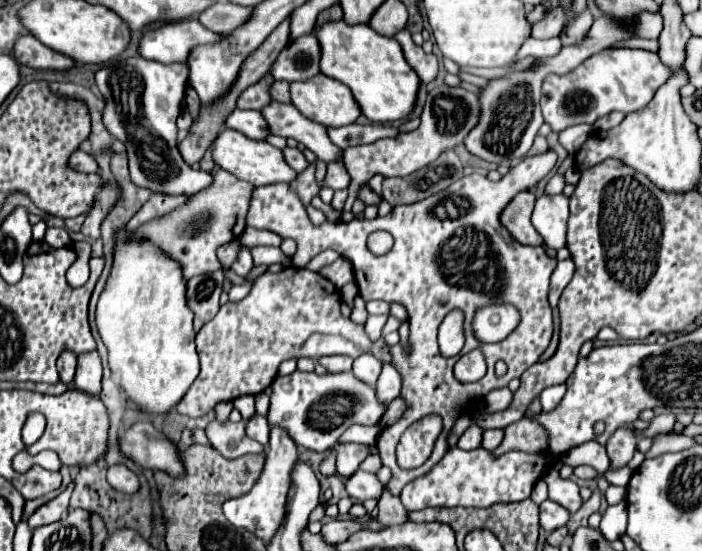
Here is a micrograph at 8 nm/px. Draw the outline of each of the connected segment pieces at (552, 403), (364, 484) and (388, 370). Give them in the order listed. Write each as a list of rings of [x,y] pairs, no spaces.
[[[561,383],[561,385],[553,385],[553,387],[547,387],[547,389],[541,393],[541,407],[543,407],[543,411],[545,411],[545,413],[553,411],[553,409],[561,403],[563,395],[565,395],[565,385],[563,385],[563,383]]]
[[[355,471],[355,475],[351,475],[347,479],[347,493],[351,499],[357,499],[357,501],[365,501],[365,499],[379,499],[381,491],[383,491],[383,485],[379,483],[377,475],[373,473],[365,473],[365,471]]]
[[[383,363],[383,369],[381,369],[381,374],[379,375],[377,387],[375,387],[379,403],[387,409],[389,403],[399,395],[399,391],[401,391],[401,377],[399,377],[399,373],[395,371],[393,365],[385,365]]]

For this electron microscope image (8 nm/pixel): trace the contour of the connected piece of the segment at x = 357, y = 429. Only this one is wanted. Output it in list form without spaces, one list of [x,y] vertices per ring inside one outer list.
[[[352,425],[346,432],[344,432],[337,442],[347,443],[355,442],[367,445],[373,445],[376,443],[379,437],[381,429],[378,427],[369,427],[363,425]]]

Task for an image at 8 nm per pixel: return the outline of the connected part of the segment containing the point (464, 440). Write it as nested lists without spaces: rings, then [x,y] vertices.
[[[473,423],[473,425],[459,437],[459,443],[457,443],[457,445],[459,445],[461,449],[469,451],[469,449],[477,449],[477,447],[481,445],[481,441],[483,441],[483,429]]]

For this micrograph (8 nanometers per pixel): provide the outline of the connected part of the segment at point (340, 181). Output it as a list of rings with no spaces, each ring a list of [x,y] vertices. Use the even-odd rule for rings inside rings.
[[[329,163],[327,165],[327,175],[321,183],[321,187],[331,187],[331,189],[345,189],[349,185],[349,173],[341,163]]]

